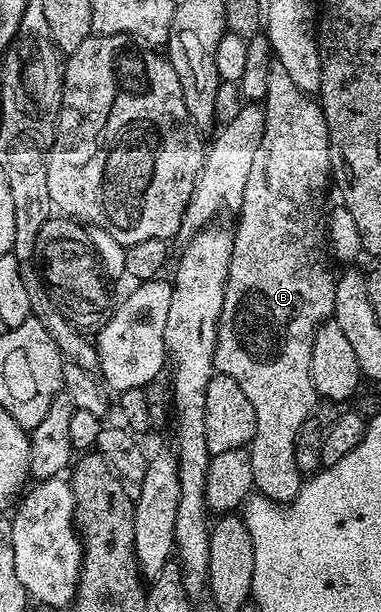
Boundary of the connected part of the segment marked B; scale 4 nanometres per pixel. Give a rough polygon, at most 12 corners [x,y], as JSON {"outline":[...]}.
{"outline":[[272,60],[215,368],[257,415],[255,489],[299,493],[335,311],[331,136]]}

